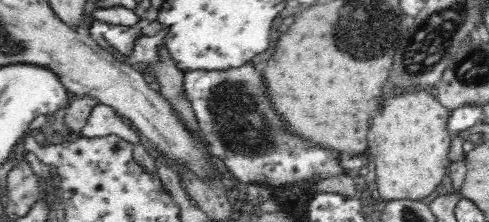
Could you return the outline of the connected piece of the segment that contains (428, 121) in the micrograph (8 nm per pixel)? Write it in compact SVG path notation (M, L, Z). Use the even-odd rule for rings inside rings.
M428 89L404 92L382 103L367 136L367 154L374 157L375 182L381 199L418 201L440 185L450 163L448 153L453 137L448 130L450 113L437 100L435 92Z

